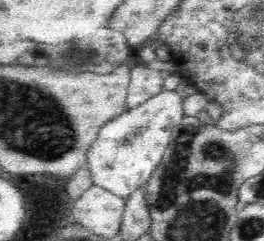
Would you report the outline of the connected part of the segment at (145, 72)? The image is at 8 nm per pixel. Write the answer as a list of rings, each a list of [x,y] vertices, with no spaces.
[[[136,66],[132,69],[131,81],[126,99],[127,109],[136,109],[138,105],[148,102],[154,95],[164,91],[162,75],[148,66]]]

